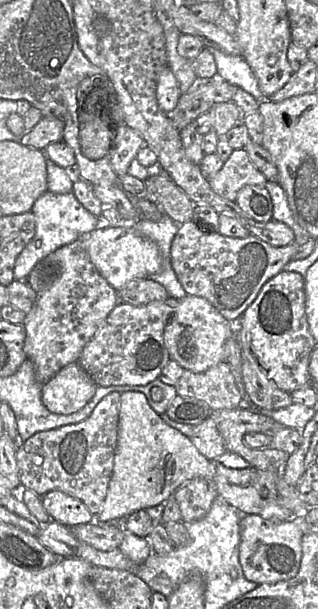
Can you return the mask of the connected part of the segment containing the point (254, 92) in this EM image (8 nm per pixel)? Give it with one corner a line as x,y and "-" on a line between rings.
210,47
206,49
214,56
218,78
240,87
259,101
267,99
260,91
252,69
242,56
228,55

